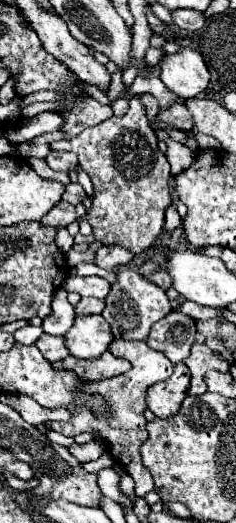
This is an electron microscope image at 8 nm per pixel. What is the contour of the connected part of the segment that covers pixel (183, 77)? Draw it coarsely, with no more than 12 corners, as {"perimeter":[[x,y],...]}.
{"perimeter":[[198,50],[160,60],[160,78],[180,98],[198,96],[210,72]]}

